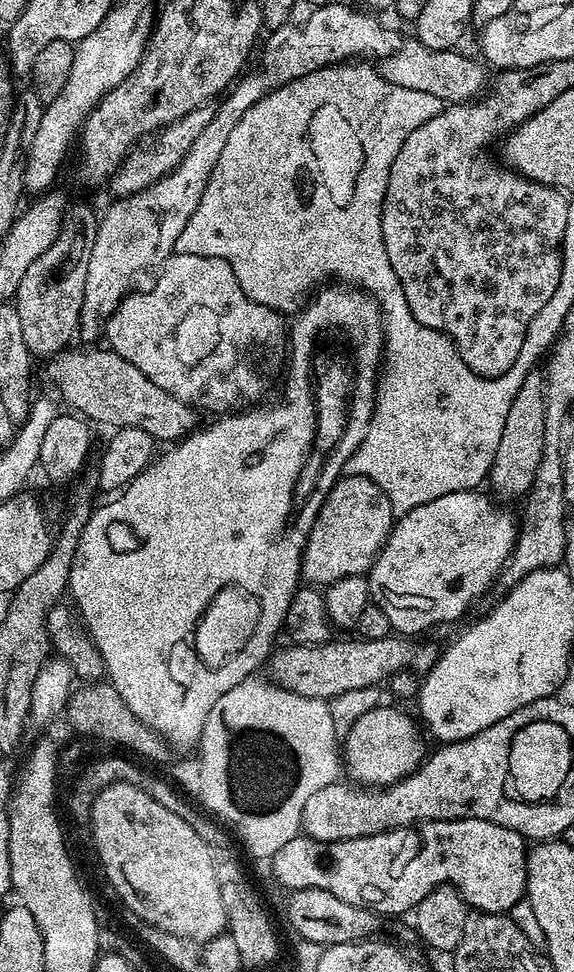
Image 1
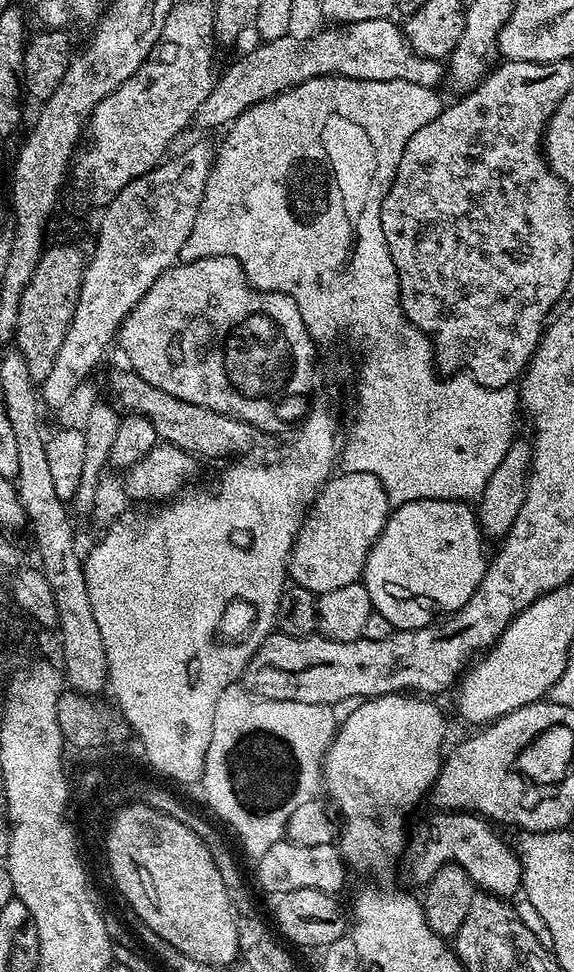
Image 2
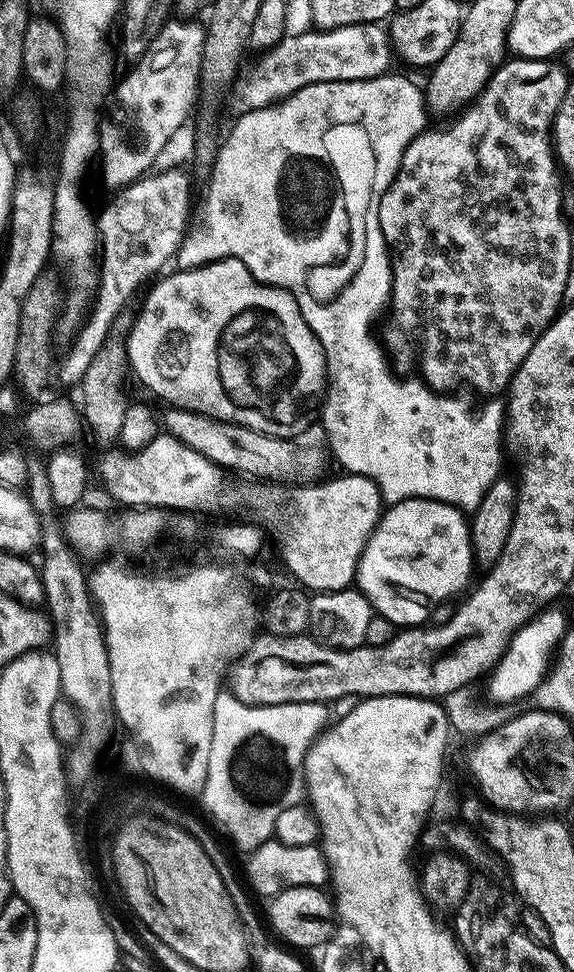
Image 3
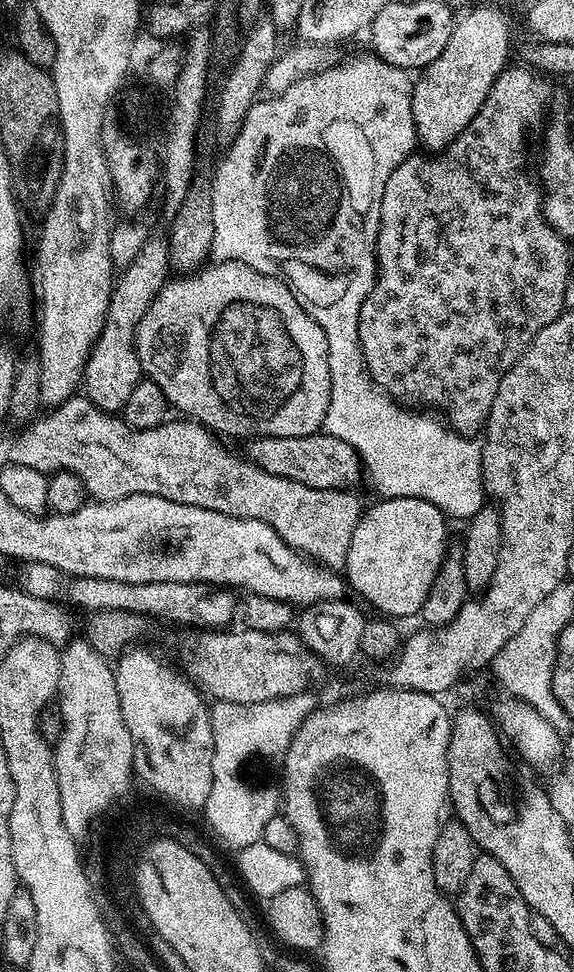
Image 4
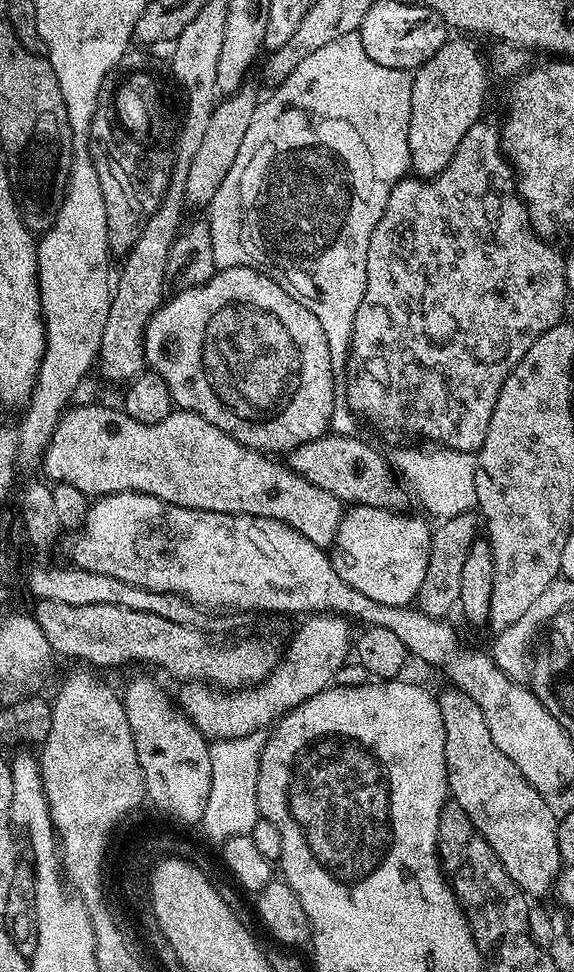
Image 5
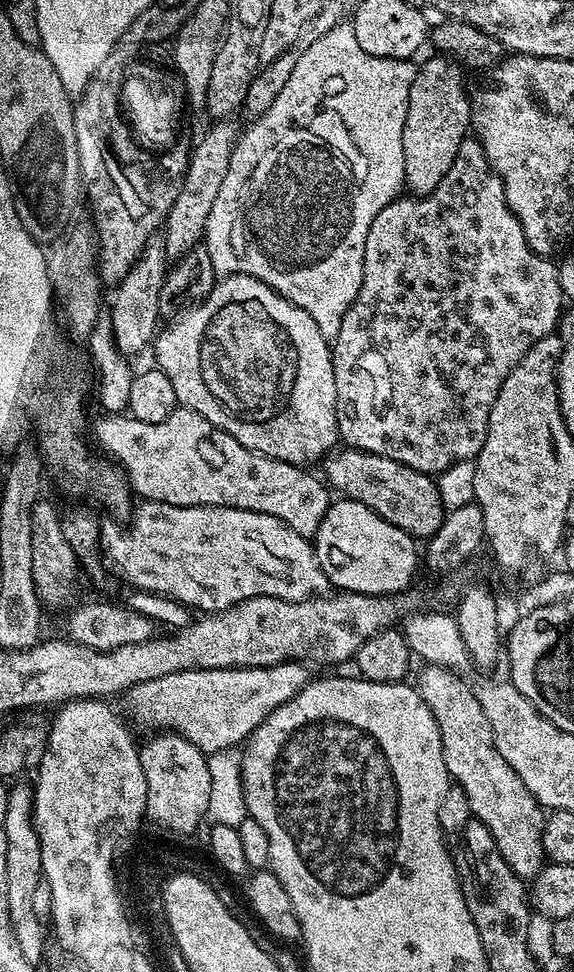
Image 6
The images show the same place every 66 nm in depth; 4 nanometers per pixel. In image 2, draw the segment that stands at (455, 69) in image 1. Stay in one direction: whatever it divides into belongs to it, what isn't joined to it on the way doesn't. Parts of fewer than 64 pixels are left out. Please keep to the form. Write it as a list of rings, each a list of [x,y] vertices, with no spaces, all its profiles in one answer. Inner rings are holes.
[[[389,17],[382,19],[366,19],[362,22],[349,24],[341,32],[326,32],[318,34],[310,38],[296,38],[294,34],[283,36],[282,38],[265,41],[260,47],[250,51],[240,60],[236,61],[225,73],[222,72],[218,77],[212,92],[228,92],[228,96],[240,96],[240,100],[228,100],[228,112],[232,112],[232,108],[236,108],[236,104],[244,104],[246,109],[252,108],[255,103],[252,100],[252,92],[244,92],[244,88],[248,88],[248,84],[252,84],[252,80],[256,80],[256,96],[260,96],[264,101],[264,76],[260,76],[260,72],[264,72],[264,68],[268,68],[268,72],[272,72],[272,88],[281,94],[294,85],[300,85],[310,78],[322,76],[342,76],[350,77],[353,80],[362,81],[408,81],[414,82],[415,85],[424,85],[433,89],[437,87],[437,83],[443,79],[444,66],[439,60],[426,59],[418,55],[409,46],[408,41],[404,37],[404,33],[398,24],[393,23],[394,20]]]

